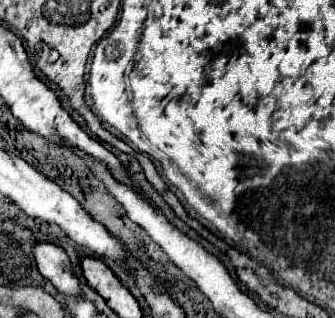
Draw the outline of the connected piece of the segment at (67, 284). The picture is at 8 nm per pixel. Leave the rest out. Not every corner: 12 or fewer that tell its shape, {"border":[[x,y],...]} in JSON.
{"border":[[42,241],[32,247],[36,267],[60,293],[80,295],[62,247]]}

